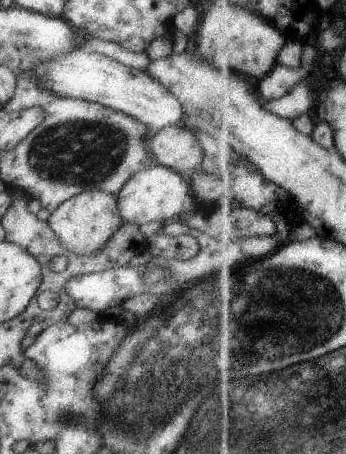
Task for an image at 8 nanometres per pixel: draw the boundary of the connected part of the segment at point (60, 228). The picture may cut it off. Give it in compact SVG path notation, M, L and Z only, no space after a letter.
M88 190L69 197L52 210L47 219L60 245L79 256L87 256L98 251L118 229L121 221L116 198L102 190Z

